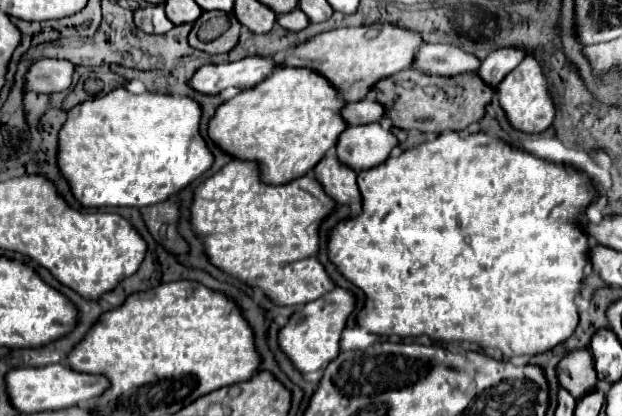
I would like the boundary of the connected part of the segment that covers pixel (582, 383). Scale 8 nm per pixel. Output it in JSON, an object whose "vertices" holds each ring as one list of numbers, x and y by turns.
{"vertices":[[574,349,568,355,564,355,556,365,556,375,558,383,576,399,584,395,584,391,596,387,598,381,588,349]]}

